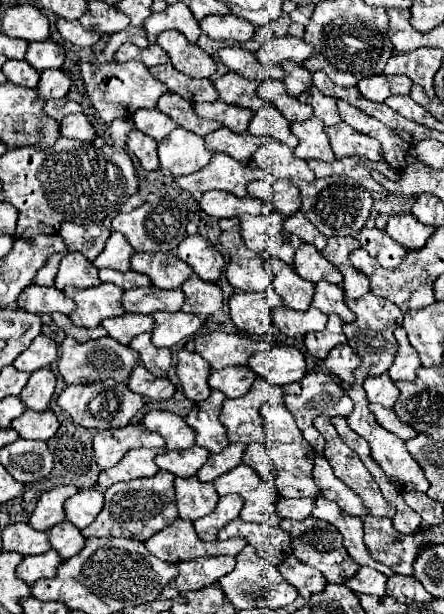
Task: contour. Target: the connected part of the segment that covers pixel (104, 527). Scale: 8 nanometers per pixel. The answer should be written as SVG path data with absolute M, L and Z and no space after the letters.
M159 472L153 478L135 478L129 482L117 482L105 490L105 504L99 512L97 520L81 530L85 538L91 536L105 536L105 538L135 538L135 540L149 540L153 534L167 528L173 520L177 520L177 506L175 506L175 490L173 490L171 472Z

